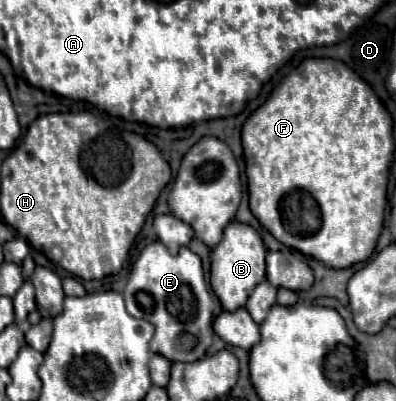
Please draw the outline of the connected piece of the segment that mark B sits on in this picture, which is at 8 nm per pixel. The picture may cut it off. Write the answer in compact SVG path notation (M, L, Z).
M232 221L232 225L228 225L228 229L224 229L224 237L222 237L220 245L216 245L212 249L210 285L226 311L236 311L236 309L244 307L252 289L260 281L266 279L264 255L266 255L266 247L262 243L262 237L250 225Z

